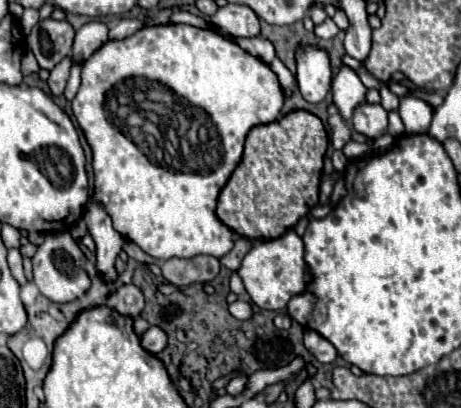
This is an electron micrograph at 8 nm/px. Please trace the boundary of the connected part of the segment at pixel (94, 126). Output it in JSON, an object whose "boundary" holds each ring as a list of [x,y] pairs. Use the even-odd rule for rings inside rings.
{"boundary":[[[158,24],[144,26],[124,40],[108,40],[82,64],[82,84],[72,102],[72,112],[78,120],[78,126],[82,128],[86,142],[92,148],[92,200],[108,212],[114,228],[126,240],[132,240],[154,258],[192,258],[198,254],[222,258],[232,250],[236,232],[222,224],[220,218],[216,218],[218,194],[242,158],[244,140],[250,128],[278,120],[282,116],[282,104],[284,96],[276,74],[260,58],[254,58],[238,44],[230,44],[216,32],[190,28],[186,24]],[[140,78],[166,86],[176,96],[188,100],[190,108],[194,110],[192,122],[196,128],[200,128],[200,150],[190,150],[190,162],[184,164],[184,170],[180,172],[170,172],[162,166],[154,166],[134,144],[128,130],[124,132],[122,120],[116,120],[112,116],[116,112],[114,108],[122,108],[124,104],[124,88],[136,90],[136,86],[144,84]]]}

